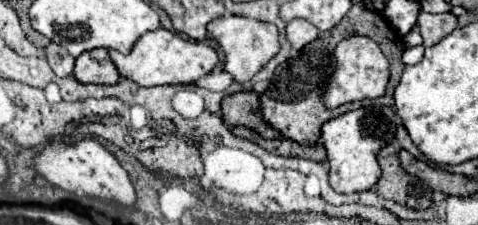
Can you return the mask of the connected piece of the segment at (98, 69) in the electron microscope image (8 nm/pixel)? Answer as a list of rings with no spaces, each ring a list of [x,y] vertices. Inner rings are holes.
[[[95,48],[89,52],[83,52],[75,62],[75,80],[81,84],[115,84],[119,80],[119,72],[115,64],[109,58],[109,52],[105,48]]]

